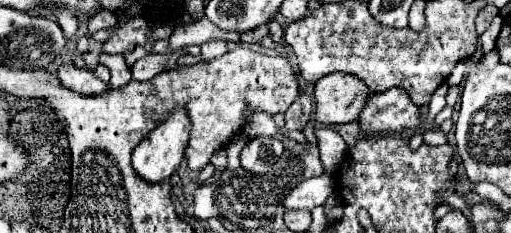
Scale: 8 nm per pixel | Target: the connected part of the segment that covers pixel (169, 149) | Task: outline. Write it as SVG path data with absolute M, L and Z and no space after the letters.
M176 107L170 111L170 115L160 121L134 149L132 153L132 167L134 171L150 181L150 183L160 183L164 179L170 179L170 175L180 167L182 159L184 159L184 149L188 145L188 139L190 139L190 117L188 113L182 109L182 107Z

